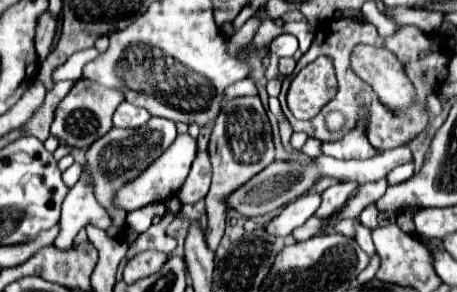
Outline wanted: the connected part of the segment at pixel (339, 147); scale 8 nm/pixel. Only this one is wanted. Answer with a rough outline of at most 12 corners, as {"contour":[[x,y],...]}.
{"contour":[[365,126],[344,134],[338,142],[322,142],[322,154],[352,160],[372,158],[376,150]]}

